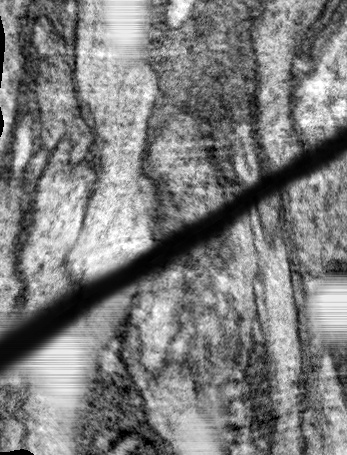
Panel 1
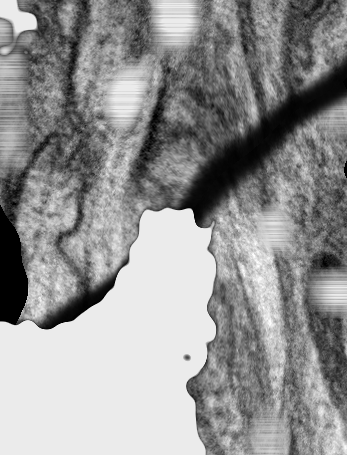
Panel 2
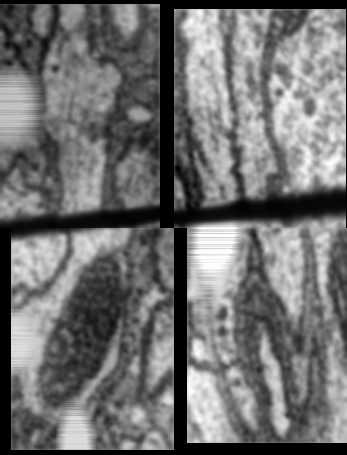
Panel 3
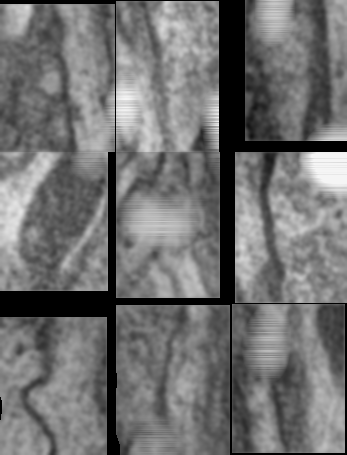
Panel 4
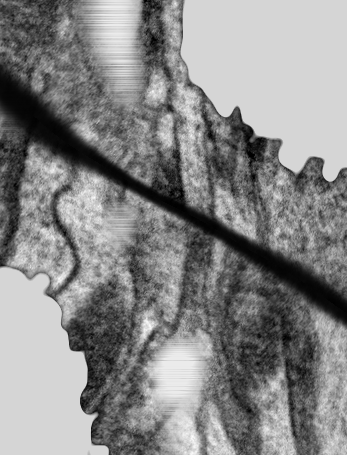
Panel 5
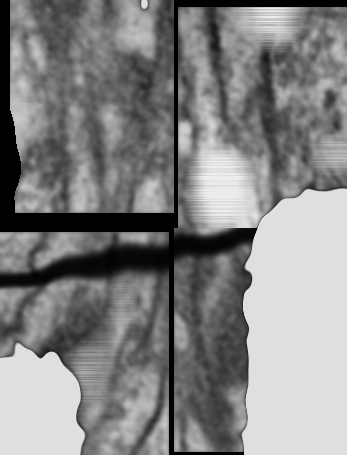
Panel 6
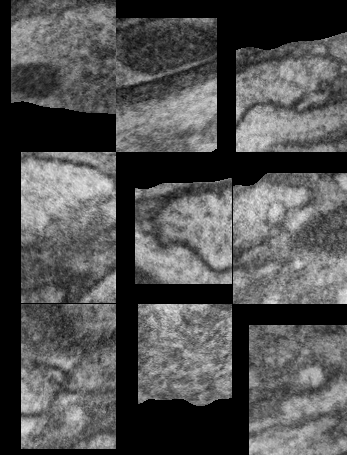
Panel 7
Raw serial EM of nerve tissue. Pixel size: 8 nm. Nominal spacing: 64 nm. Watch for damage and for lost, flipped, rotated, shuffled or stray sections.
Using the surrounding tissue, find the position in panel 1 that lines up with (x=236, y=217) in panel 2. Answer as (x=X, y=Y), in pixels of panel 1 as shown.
(x=257, y=234)

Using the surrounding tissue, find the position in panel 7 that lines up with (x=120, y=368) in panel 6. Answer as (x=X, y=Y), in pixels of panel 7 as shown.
(x=45, y=371)

